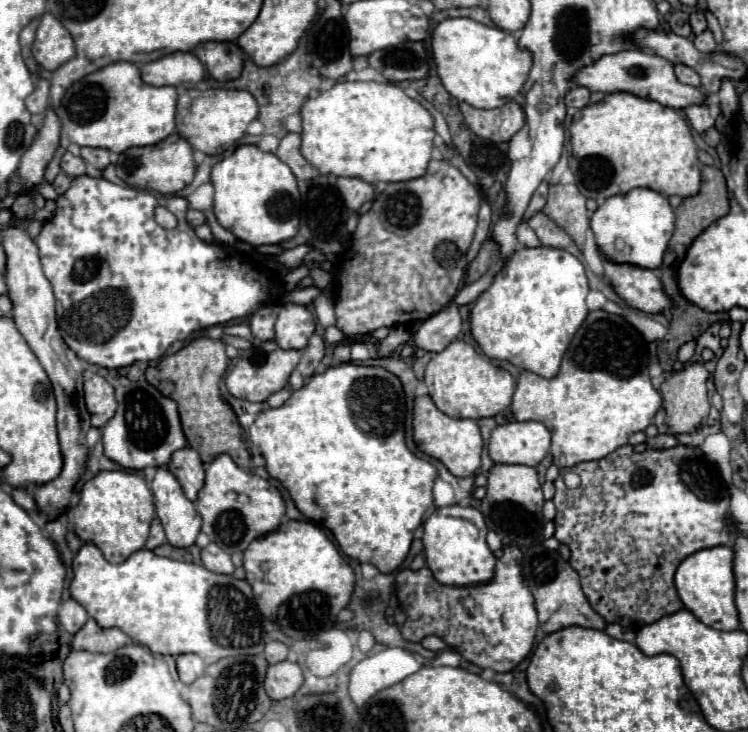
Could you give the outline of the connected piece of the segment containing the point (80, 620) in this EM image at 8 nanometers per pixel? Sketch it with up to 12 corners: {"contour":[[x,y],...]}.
{"contour":[[74,599],[62,601],[58,623],[74,635],[88,613]]}

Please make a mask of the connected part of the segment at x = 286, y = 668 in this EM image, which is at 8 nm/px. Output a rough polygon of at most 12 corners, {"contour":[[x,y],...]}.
{"contour":[[270,665],[264,687],[272,701],[302,687],[300,665]]}

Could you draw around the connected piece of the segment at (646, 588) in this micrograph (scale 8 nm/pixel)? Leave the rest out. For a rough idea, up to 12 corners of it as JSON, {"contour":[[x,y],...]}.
{"contour":[[684,445],[562,469],[554,537],[590,607],[680,611],[676,567],[728,543],[728,485]]}

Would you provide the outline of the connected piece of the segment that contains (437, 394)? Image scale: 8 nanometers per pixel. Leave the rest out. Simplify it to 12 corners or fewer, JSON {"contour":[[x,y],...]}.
{"contour":[[462,339],[432,355],[424,383],[456,419],[510,407],[514,377]]}

